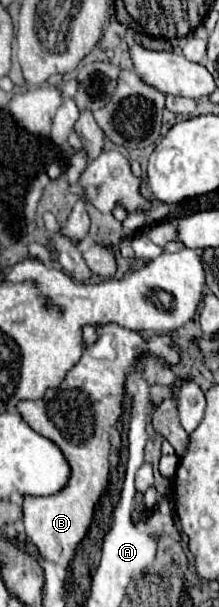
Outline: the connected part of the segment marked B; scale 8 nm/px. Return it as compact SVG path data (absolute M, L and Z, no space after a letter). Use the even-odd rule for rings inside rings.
M109 323L97 327L97 341L85 345L81 359L73 365L57 389L47 389L37 401L23 399L17 403L17 411L23 421L39 435L51 439L63 451L63 457L71 469L67 485L55 495L23 497L23 523L27 537L39 549L41 557L63 567L69 565L77 545L85 537L93 519L93 509L107 489L111 447L109 427L115 425L121 415L125 371L135 365L135 359L141 351L149 351L171 365L179 363L179 351L171 347L167 335L145 339L141 333Z

